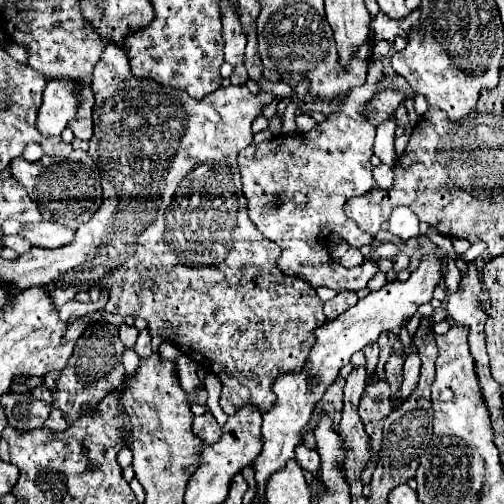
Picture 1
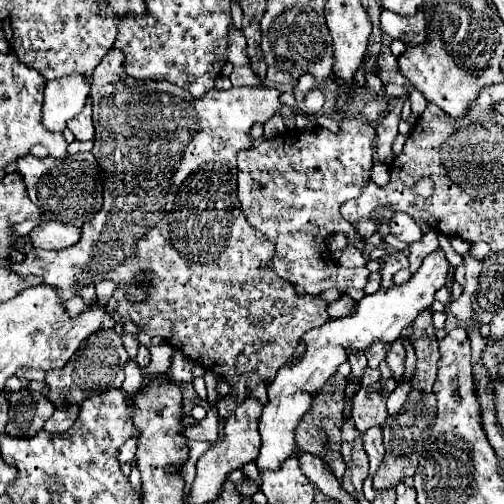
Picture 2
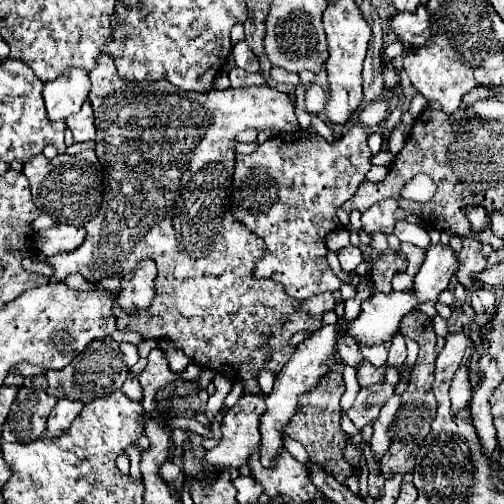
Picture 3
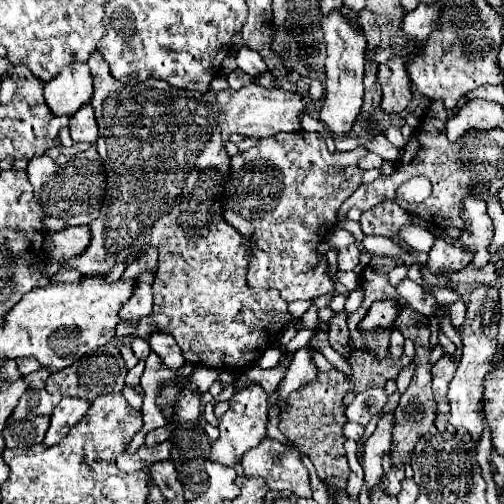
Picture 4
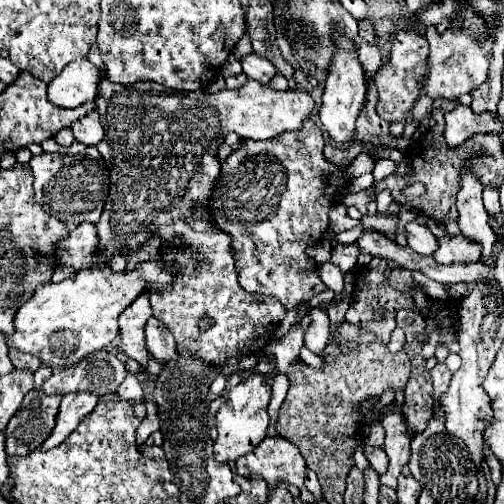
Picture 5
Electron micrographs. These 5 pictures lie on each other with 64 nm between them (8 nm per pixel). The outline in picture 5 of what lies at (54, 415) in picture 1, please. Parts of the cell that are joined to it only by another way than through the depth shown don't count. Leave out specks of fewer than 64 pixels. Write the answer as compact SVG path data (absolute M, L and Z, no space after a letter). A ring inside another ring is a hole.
M90 392L66 394L62 398L62 404L60 404L60 412L58 412L58 418L56 418L56 428L50 432L50 436L42 444L42 450L50 450L50 448L58 446L80 424L80 420L86 414L92 412L96 402L98 402L98 396L90 394Z

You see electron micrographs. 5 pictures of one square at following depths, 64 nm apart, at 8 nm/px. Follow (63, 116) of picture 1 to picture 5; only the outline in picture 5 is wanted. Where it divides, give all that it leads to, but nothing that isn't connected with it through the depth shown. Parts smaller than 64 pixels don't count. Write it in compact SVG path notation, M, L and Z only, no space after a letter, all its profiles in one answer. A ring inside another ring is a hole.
M86 58L76 60L48 84L48 102L58 108L78 108L96 98L98 80L96 66L88 64Z

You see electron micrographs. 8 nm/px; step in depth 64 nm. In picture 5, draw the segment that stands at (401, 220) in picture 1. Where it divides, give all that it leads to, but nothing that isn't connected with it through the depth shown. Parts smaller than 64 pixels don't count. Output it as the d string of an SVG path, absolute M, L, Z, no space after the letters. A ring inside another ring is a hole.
M418 222L406 224L406 238L408 238L408 246L418 254L430 256L438 248L436 236L424 224L418 224Z

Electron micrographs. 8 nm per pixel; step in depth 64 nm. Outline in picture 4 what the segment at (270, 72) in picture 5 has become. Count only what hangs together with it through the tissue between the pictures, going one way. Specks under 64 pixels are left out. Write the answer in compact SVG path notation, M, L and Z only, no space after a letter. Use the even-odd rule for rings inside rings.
M242 46L236 54L236 64L240 70L244 70L246 74L252 74L252 76L258 76L262 72L266 72L266 64L264 60L260 58L258 52L250 50L248 46Z

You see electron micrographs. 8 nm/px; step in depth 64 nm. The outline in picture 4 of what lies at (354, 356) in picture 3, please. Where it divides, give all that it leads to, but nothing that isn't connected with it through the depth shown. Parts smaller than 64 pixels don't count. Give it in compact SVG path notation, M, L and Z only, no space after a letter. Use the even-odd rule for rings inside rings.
M340 312L340 314L334 314L332 322L330 322L330 346L340 352L342 356L350 356L352 350L350 350L350 330L348 330L348 324L346 324L346 312Z

